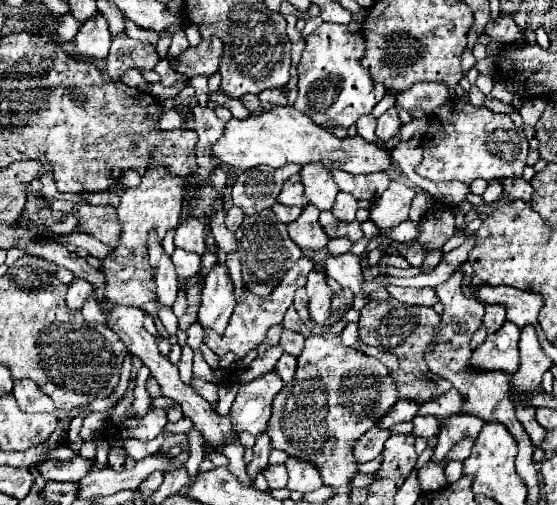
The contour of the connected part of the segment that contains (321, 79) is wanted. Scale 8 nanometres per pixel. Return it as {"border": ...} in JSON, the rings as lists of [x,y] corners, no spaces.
{"border":[[[324,22],[316,32],[306,36],[306,48],[298,62],[298,98],[294,108],[306,114],[316,126],[326,130],[350,128],[384,98],[386,90],[374,84],[368,72],[360,66],[364,56],[362,34],[350,34],[348,26]]]}

